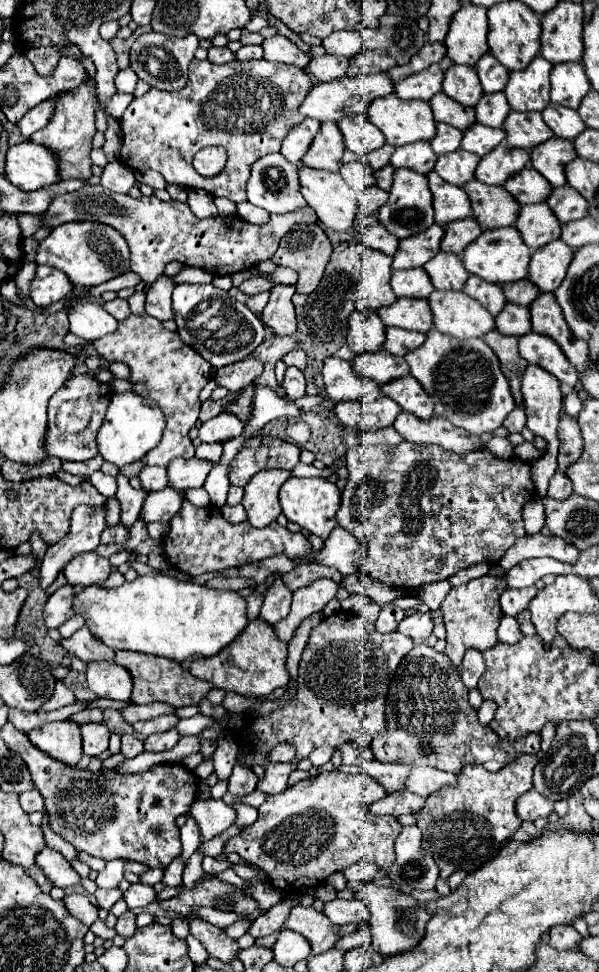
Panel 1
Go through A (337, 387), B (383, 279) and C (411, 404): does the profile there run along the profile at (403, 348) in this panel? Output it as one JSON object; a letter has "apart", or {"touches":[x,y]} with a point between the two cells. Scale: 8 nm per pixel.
{"A":"apart","B":"apart","C":"apart"}

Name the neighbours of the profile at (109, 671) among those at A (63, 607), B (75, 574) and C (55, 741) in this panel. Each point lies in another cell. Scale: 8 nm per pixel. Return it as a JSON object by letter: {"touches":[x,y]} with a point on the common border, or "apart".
{"A":"apart","B":"apart","C":"apart"}

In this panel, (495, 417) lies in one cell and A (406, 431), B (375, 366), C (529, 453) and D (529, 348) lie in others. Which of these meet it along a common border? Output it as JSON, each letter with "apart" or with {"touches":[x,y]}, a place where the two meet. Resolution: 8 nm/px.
{"A":{"touches":[454,425]},"B":{"touches":[407,365]},"C":"apart","D":"apart"}

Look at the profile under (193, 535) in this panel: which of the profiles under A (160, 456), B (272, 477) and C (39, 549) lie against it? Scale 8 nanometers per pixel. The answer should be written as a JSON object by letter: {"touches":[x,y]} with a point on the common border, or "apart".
{"A":"apart","B":{"touches":[259,527]},"C":"apart"}

